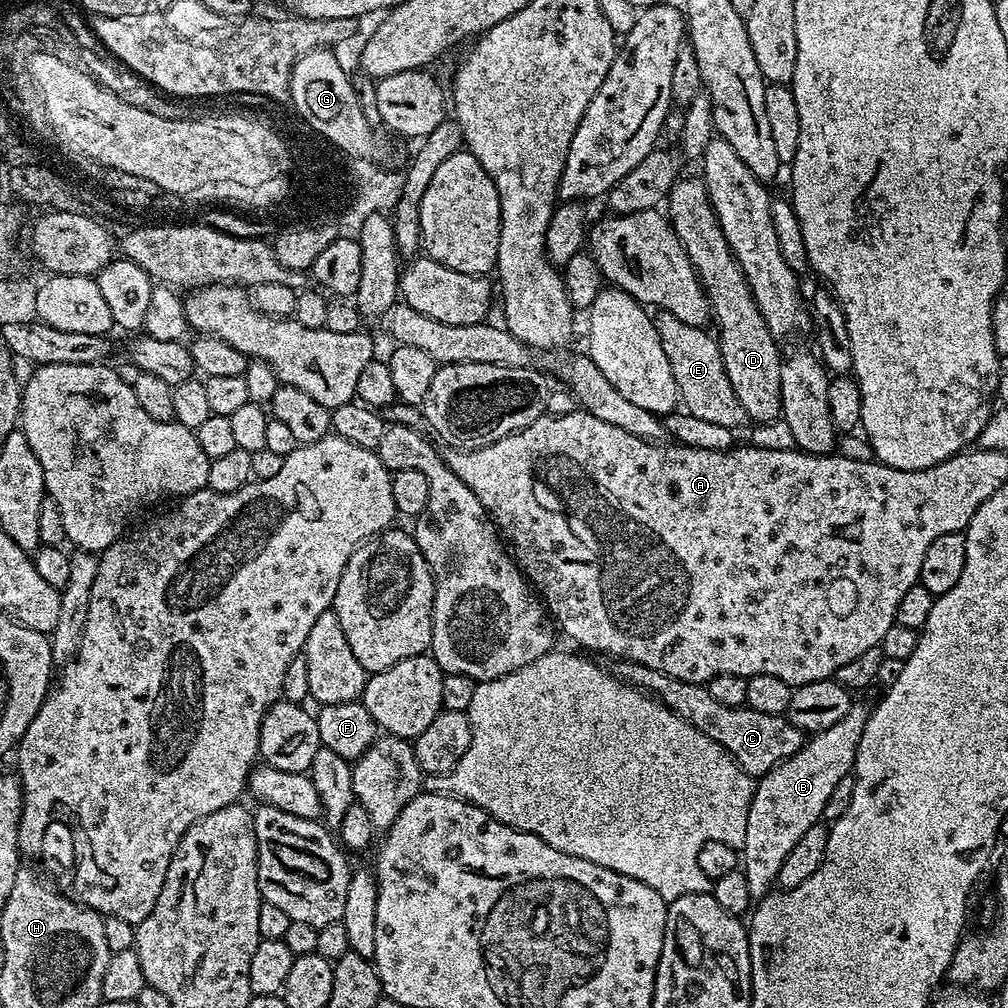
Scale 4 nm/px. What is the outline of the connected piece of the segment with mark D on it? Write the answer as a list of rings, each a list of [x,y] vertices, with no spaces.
[[[677,179],[667,197],[666,215],[672,221],[672,229],[678,234],[708,296],[714,324],[716,320],[720,327],[718,341],[725,372],[747,419],[752,424],[779,421],[782,410],[782,351],[776,345],[779,344],[777,337],[770,334],[770,326],[766,326],[766,318],[762,318],[758,302],[754,302],[754,294],[740,263],[726,242],[726,234],[714,214],[703,179]]]

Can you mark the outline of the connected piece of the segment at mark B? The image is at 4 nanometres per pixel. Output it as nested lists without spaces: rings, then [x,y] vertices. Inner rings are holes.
[[[853,703],[842,722],[834,722],[834,726],[830,726],[830,730],[825,732],[809,735],[798,754],[786,758],[755,781],[752,801],[746,814],[746,842],[742,849],[742,870],[746,874],[746,883],[753,901],[759,902],[773,891],[780,879],[782,862],[786,862],[786,854],[790,854],[792,847],[798,843],[798,838],[802,838],[802,834],[806,834],[810,826],[821,823],[826,802],[830,802],[830,794],[834,794],[838,782],[842,782],[842,778],[849,776],[855,769],[858,742],[862,742],[862,730],[866,730],[869,715],[869,705]]]

